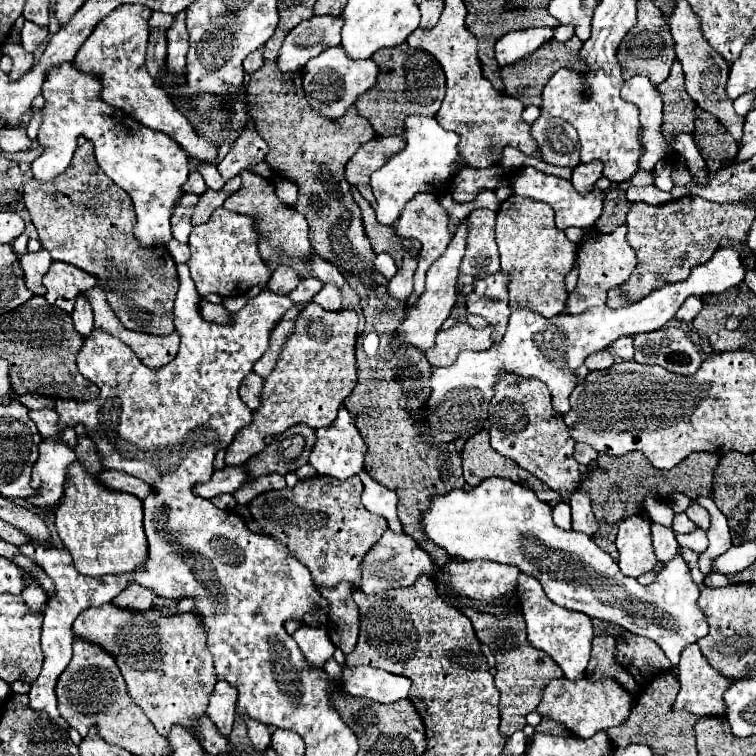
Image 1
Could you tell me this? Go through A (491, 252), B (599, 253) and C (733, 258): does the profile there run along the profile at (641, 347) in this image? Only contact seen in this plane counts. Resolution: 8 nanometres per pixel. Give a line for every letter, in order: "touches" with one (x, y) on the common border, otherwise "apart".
A: apart
B: apart
C: touches (647, 331)

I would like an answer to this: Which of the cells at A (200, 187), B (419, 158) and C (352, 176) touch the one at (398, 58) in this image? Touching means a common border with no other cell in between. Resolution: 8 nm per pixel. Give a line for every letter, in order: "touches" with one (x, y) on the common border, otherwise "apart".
A: apart
B: touches (415, 115)
C: touches (389, 135)

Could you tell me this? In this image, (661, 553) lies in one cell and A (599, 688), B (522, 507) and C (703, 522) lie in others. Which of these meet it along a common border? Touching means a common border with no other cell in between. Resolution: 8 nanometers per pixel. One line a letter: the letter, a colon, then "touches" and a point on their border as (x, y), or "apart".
A: apart
B: touches (668, 561)
C: apart

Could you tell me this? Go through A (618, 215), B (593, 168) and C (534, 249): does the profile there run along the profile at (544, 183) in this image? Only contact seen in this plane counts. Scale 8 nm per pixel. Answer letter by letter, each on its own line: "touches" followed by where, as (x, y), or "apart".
A: touches (601, 210)
B: touches (578, 193)
C: touches (545, 203)

